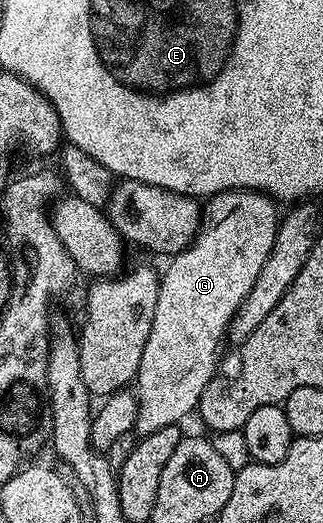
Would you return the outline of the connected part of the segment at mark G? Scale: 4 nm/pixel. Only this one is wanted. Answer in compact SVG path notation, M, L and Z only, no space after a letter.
M226 189L213 194L212 197L206 198L205 204L202 206L199 230L195 238L189 243L189 247L185 247L179 253L174 254L168 260L171 262L168 263L167 270L162 270L159 278L157 311L153 311L153 327L149 327L149 339L145 339L145 351L141 351L141 363L134 380L134 384L139 385L139 389L137 388L139 410L137 411L134 427L134 432L139 437L147 437L153 431L161 431L161 427L179 425L190 413L192 416L198 410L201 391L205 391L205 387L211 382L211 378L216 376L215 364L219 361L219 348L225 345L227 328L231 326L235 312L241 307L245 295L249 295L249 291L253 291L253 283L257 283L257 275L261 275L261 267L265 267L265 259L269 259L269 255L273 251L273 243L281 220L280 210L277 211L275 208L277 208L276 202L268 197L266 193L259 193L256 189Z

